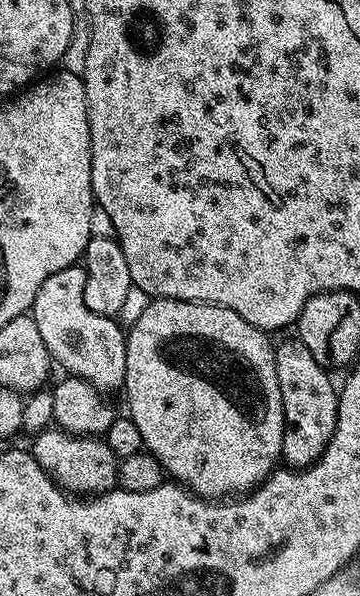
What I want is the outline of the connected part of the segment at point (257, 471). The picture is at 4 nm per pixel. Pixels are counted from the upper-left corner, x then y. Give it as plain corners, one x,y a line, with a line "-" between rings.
155,299
148,302
145,313
126,332
127,352
125,353
125,377
122,390
127,391
126,414
141,432
143,445
163,466
164,472
174,482
188,491
202,495
205,499
222,500
224,497
239,497
250,493
276,470
283,453
283,402
281,389
277,385
275,347
270,343
268,332
249,325
245,317
233,313
233,309
218,307
212,303
190,303
184,299

